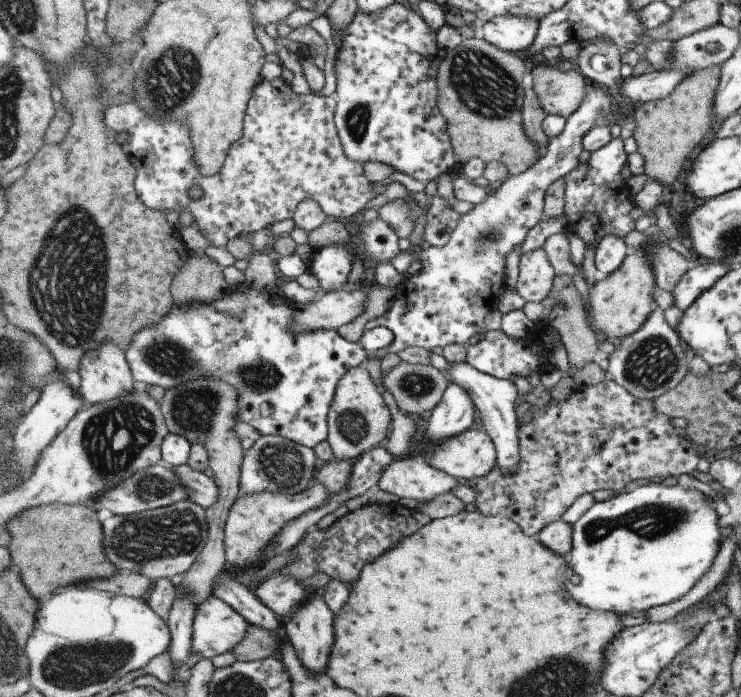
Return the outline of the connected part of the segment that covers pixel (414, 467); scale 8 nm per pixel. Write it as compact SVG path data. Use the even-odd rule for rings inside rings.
M412 453L405 458L395 457L391 466L385 468L377 488L399 498L422 501L453 492L461 483Z

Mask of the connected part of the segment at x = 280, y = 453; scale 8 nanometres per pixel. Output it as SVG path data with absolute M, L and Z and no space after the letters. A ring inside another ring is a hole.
M263 435L246 451L241 469L243 494L278 492L295 495L311 488L317 480L317 453L313 447L293 442L283 435Z

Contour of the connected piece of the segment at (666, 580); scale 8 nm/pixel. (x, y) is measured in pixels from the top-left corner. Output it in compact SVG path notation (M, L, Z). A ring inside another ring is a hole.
M657 481L657 484L651 486L643 486L637 490L629 491L629 493L621 493L614 495L611 499L595 503L589 512L584 513L583 518L577 521L573 534L573 546L571 552L565 557L569 564L569 576L565 576L569 580L569 592L589 608L605 612L615 612L615 614L633 614L644 613L649 608L661 606L661 604L669 604L678 598L681 598L687 590L691 590L691 586L711 568L713 558L717 556L719 550L719 542L721 542L721 534L719 534L719 526L717 526L717 514L713 508L713 502L707 500L709 496L699 492L697 488L687 488L681 486L679 482L675 484L665 484L665 481Z

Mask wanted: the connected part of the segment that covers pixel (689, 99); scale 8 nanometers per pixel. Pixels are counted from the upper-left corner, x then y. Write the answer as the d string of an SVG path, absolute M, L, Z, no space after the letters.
M721 65L692 70L675 88L665 96L665 100L642 103L634 108L632 121L636 126L633 137L638 142L638 152L644 157L644 174L659 180L667 188L671 184L691 150L703 140L703 136L713 126L713 98L719 85Z

